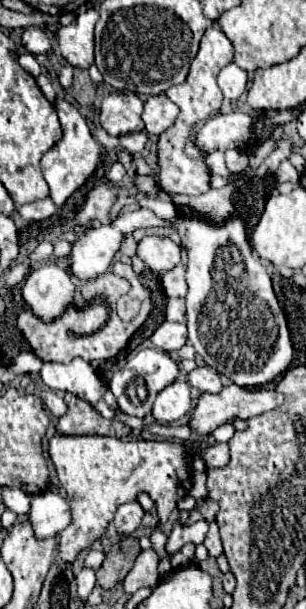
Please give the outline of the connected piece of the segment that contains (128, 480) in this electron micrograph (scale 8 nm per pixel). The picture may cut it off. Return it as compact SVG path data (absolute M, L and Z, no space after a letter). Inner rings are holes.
M55 435L49 441L49 457L57 469L61 485L71 497L71 517L73 517L69 527L59 533L59 553L63 561L73 563L83 549L87 549L93 541L97 541L105 533L107 525L111 523L113 511L123 503L135 501L137 495L143 491L155 501L157 515L161 519L167 519L175 509L179 495L187 495L191 489L191 451L195 451L191 449L191 443L179 443L179 441L123 441L117 437L99 437L99 435L91 437Z

